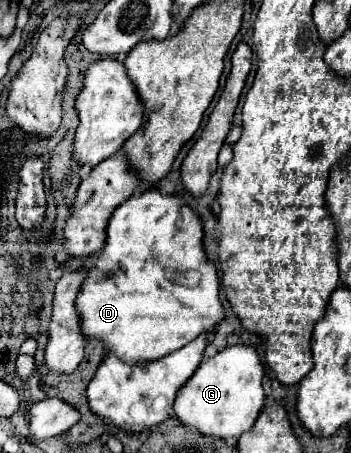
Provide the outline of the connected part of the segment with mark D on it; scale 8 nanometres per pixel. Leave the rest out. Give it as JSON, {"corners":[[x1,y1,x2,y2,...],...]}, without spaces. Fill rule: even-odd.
{"corners":[[159,187,143,189,123,201,109,221,105,247,79,291,77,309,83,335,103,341,107,351,131,363,161,359,181,349,203,331,215,329,225,317,225,311,219,301,217,269,203,249,203,221,199,213,181,199,163,195],[167,271,173,271,175,279,169,279]]}

